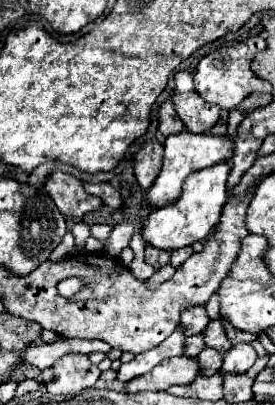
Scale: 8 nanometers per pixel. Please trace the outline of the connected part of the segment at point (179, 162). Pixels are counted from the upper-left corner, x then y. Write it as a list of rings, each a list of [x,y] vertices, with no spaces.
[[[180,132],[178,136],[168,136],[164,142],[164,158],[162,158],[162,168],[154,180],[154,184],[146,190],[146,202],[150,206],[166,206],[168,202],[174,202],[180,196],[184,180],[200,172],[216,162],[230,160],[232,156],[232,142],[226,140],[224,136],[210,136],[210,134],[192,134],[192,132]]]

